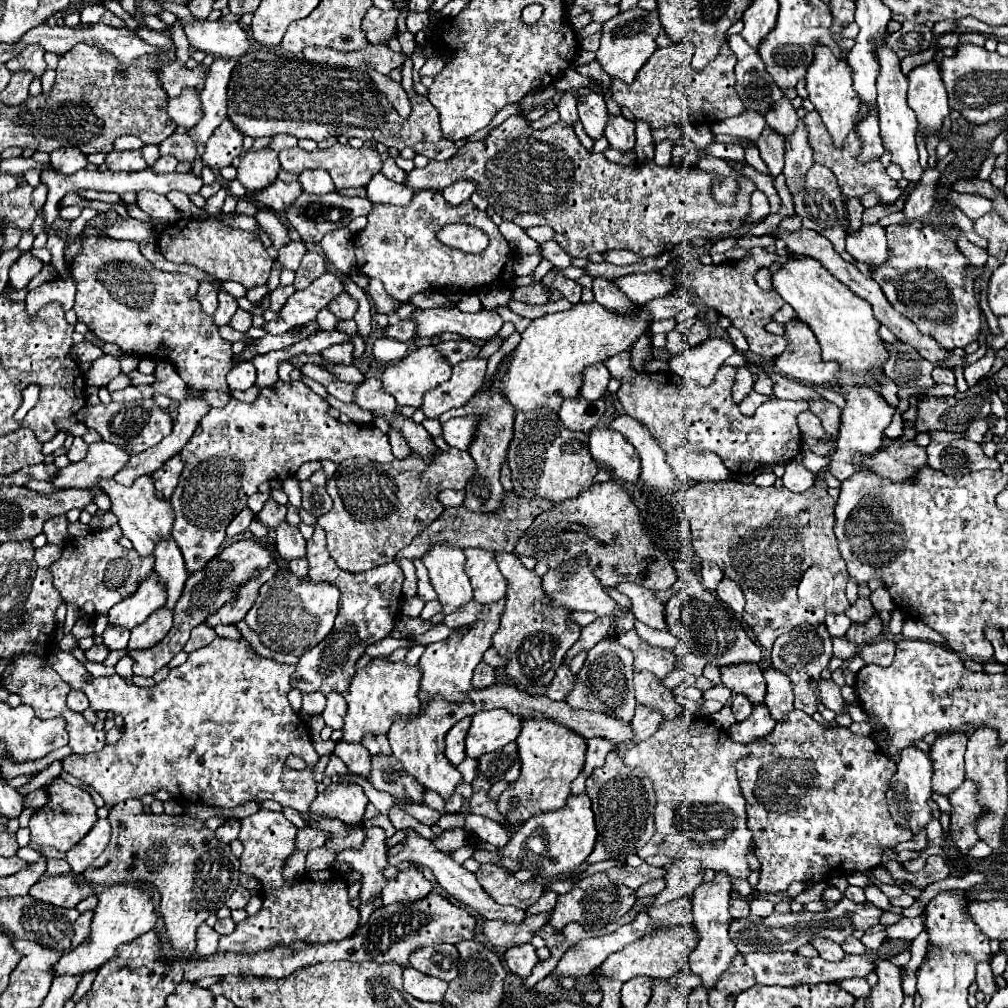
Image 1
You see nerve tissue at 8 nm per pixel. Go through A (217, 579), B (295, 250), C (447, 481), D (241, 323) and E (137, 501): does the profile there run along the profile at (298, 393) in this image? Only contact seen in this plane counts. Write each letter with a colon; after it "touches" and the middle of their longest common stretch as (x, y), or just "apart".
A: touches (205, 563)
B: apart
C: touches (367, 458)
D: apart
E: touches (174, 518)

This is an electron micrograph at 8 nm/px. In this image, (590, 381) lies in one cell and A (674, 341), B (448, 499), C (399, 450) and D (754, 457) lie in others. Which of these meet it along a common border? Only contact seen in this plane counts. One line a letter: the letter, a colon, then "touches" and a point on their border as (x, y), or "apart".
A: apart
B: apart
C: apart
D: touches (607, 369)

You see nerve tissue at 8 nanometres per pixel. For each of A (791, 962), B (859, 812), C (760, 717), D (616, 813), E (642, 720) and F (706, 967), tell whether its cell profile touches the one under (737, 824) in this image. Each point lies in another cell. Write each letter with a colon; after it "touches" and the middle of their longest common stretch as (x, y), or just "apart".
A: apart
B: touches (743, 796)
C: touches (734, 740)
D: touches (654, 797)
E: touches (643, 739)
F: touches (725, 872)

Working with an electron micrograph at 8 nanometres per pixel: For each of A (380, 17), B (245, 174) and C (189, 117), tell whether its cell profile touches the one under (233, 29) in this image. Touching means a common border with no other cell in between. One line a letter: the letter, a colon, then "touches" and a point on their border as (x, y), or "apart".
A: apart
B: apart
C: apart

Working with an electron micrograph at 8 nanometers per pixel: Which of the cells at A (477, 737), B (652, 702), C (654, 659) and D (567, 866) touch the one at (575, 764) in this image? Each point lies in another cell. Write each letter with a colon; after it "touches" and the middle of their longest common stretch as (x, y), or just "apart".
A: touches (519, 731)
B: apart
C: apart
D: touches (541, 814)

